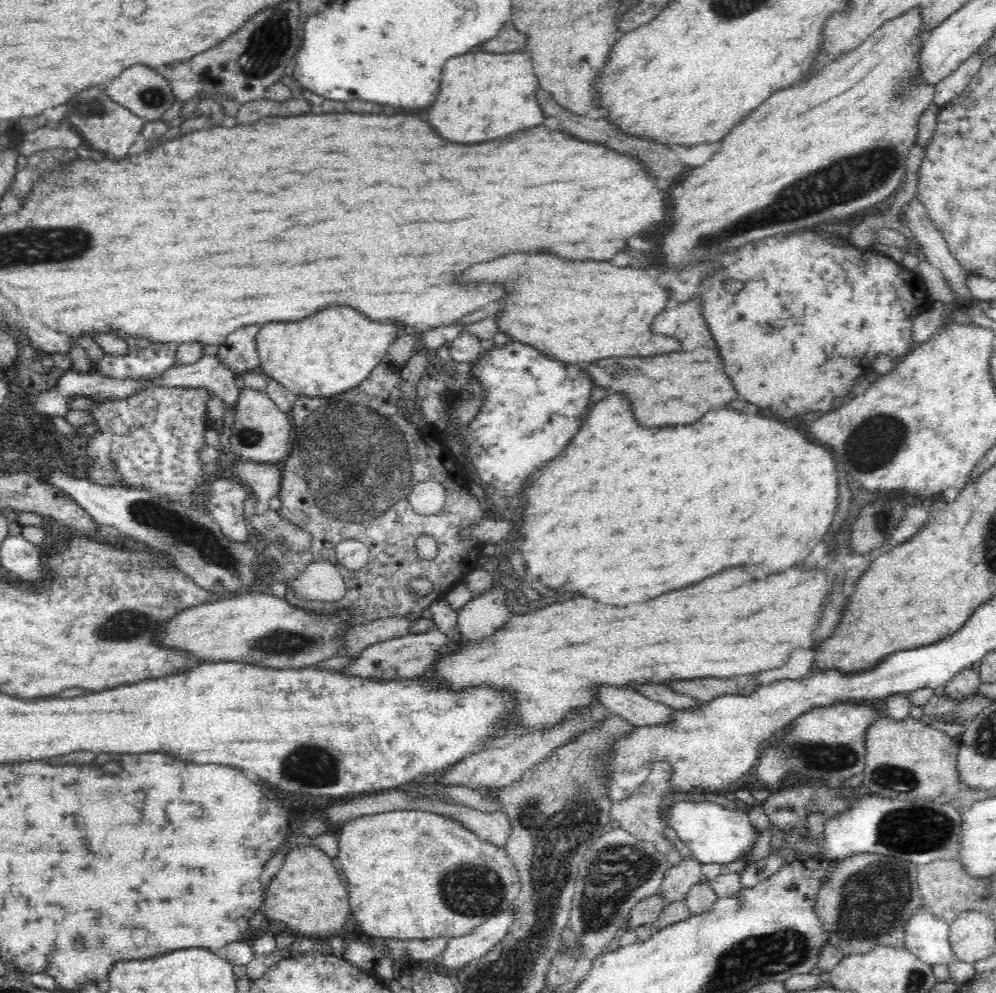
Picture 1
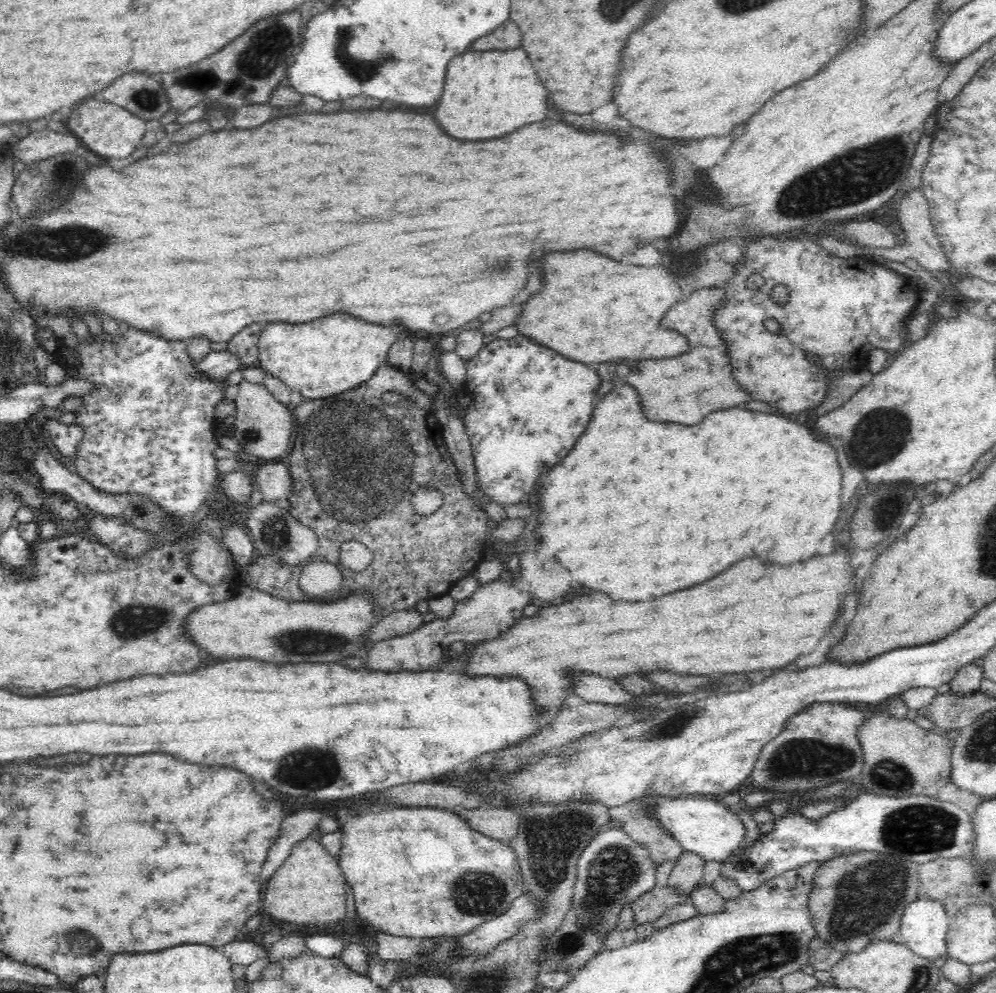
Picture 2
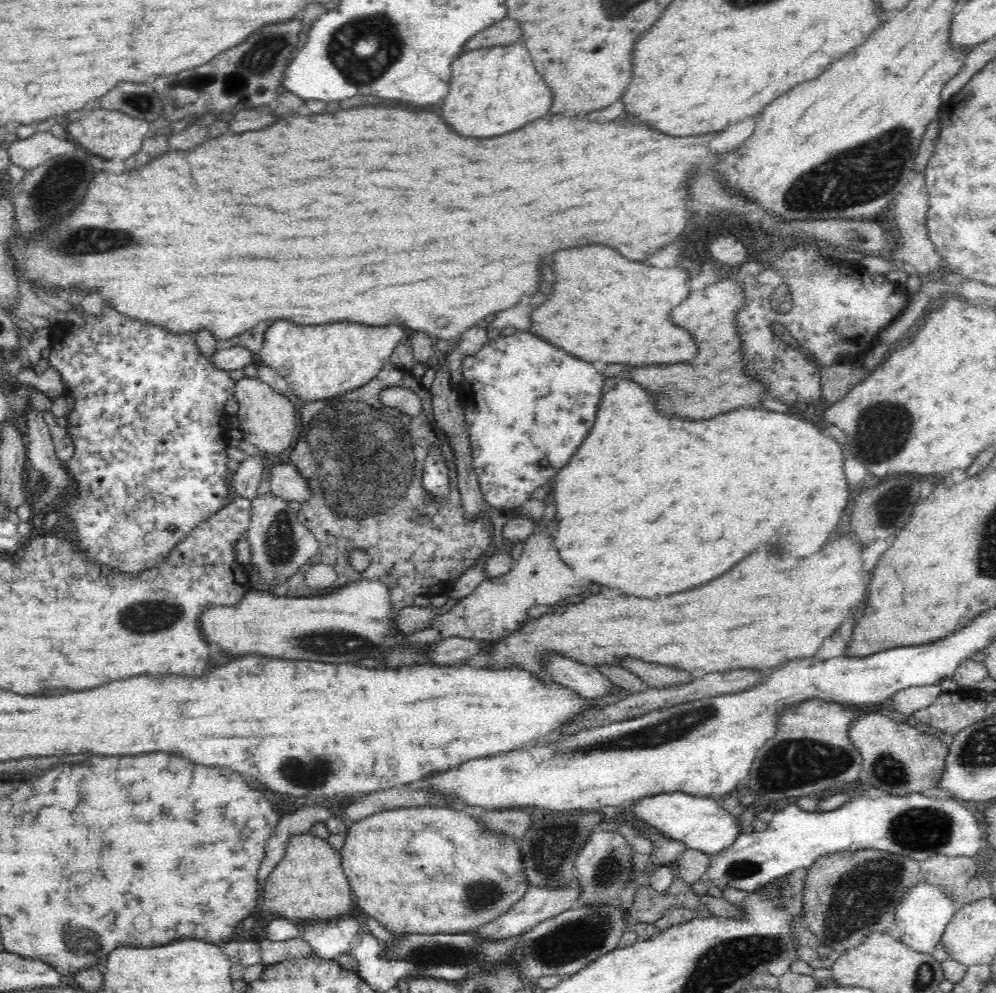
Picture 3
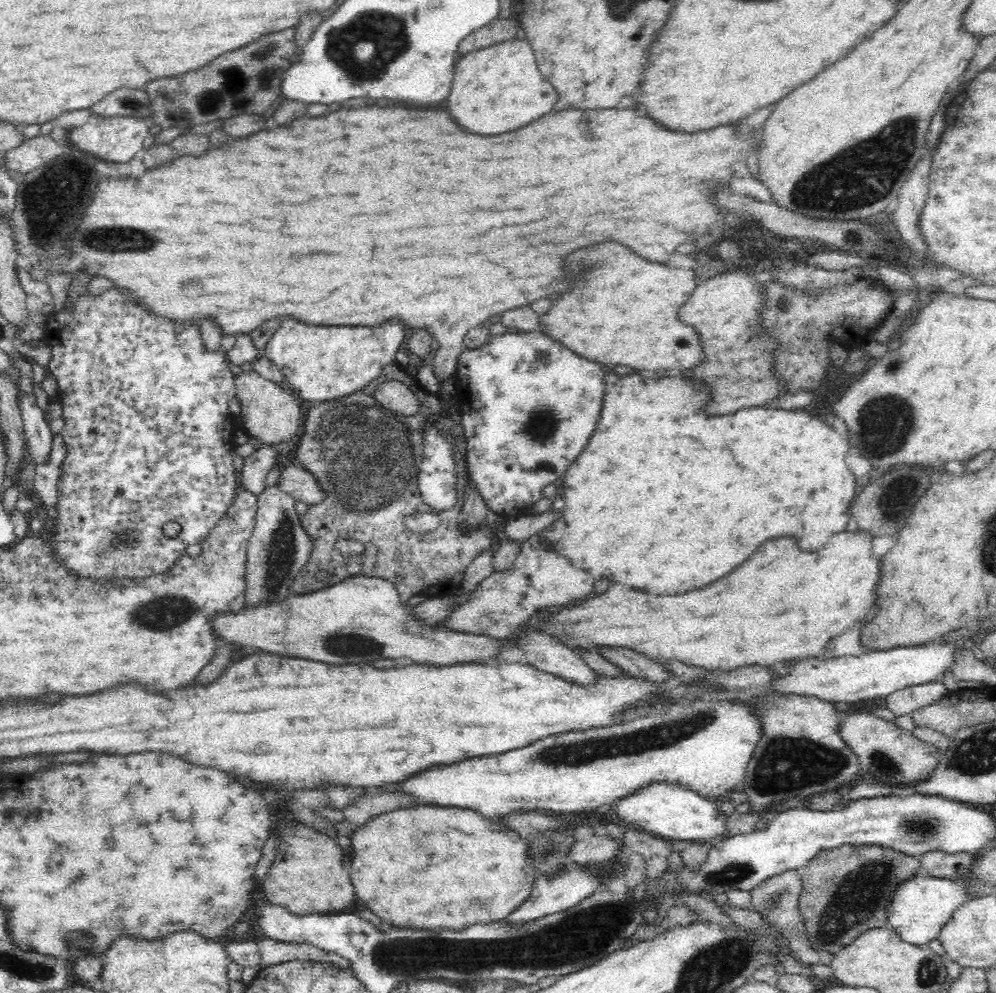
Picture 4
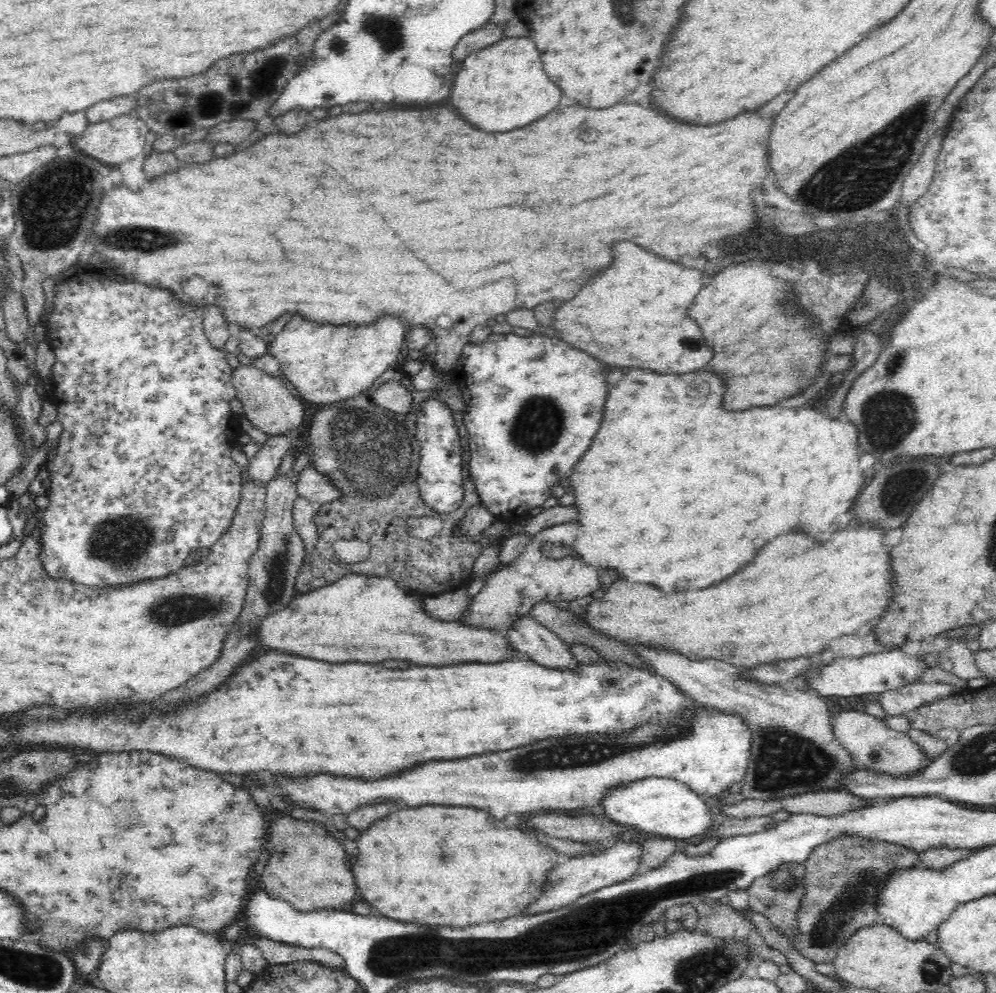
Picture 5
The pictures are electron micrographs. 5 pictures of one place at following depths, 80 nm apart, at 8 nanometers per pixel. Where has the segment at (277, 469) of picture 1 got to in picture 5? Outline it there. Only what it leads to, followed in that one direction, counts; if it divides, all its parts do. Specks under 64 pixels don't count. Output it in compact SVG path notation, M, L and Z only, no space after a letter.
M312 466L298 472L296 489L298 489L298 496L308 499L317 506L326 504L326 502L334 502L340 498L338 487Z

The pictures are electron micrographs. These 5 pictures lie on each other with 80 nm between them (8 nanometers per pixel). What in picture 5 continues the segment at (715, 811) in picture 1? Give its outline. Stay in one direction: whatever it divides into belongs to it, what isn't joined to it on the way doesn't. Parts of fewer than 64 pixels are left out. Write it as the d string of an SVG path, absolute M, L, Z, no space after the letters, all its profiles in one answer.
M662 777L641 778L619 785L604 796L602 800L605 816L614 822L637 826L639 831L653 833L666 838L686 838L690 841L703 838L708 833L714 815L704 799L690 791L683 782Z

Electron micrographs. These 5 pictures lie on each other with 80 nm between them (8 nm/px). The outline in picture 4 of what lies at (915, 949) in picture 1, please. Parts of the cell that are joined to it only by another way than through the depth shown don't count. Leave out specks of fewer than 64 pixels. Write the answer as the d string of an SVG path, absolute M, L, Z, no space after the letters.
M920 872L913 874L893 890L889 909L886 910L890 928L901 936L903 942L908 942L914 946L928 946L932 940L938 939L942 927L950 920L954 911L967 901L968 884L970 884L970 881L966 881L966 879L956 879L954 881L954 879L942 879L930 875L922 876Z

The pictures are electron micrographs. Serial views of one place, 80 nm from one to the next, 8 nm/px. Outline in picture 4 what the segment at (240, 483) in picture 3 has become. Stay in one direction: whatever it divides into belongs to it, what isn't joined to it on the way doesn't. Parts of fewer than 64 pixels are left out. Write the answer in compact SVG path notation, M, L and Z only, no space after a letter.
M263 445L251 456L243 459L241 478L244 489L259 495L266 488L268 472L277 466L278 448L276 445Z

